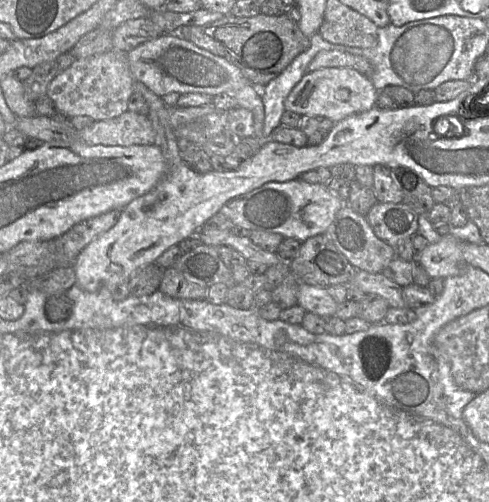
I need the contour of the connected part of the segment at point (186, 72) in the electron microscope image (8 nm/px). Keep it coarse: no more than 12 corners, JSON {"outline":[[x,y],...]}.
{"outline":[[179,34],[127,53],[159,97],[232,95],[248,84],[226,59]]}

